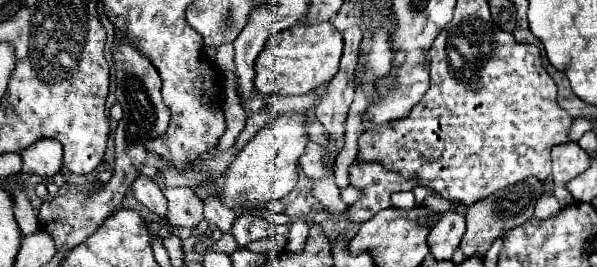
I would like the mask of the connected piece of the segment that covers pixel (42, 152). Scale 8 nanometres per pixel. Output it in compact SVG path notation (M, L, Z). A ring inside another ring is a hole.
M41 139L29 145L23 153L23 173L39 175L39 177L53 177L61 171L63 165L63 147L53 139Z

